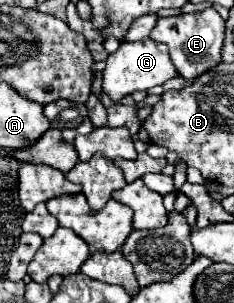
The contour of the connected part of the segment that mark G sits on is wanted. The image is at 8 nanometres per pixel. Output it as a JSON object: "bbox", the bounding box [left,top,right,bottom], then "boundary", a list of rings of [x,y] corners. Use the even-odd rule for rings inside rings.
{"bbox":[102,38,178,102],"boundary":[[[142,38],[136,42],[126,40],[106,60],[106,70],[102,72],[102,90],[114,102],[118,102],[120,98],[124,98],[136,90],[148,90],[148,88],[164,84],[166,80],[172,80],[176,76],[178,76],[176,66],[172,64],[172,60],[168,56],[168,48],[164,44],[158,44],[152,38]]]}

